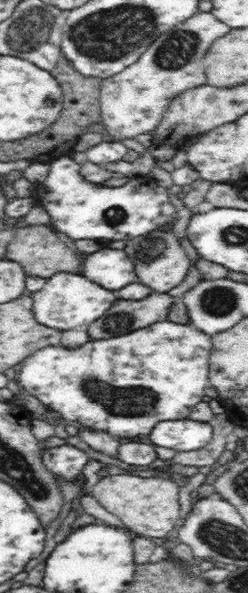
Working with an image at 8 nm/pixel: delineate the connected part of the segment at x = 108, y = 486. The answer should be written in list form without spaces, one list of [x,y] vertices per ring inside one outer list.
[[[118,474],[97,479],[98,484],[92,486],[90,493],[110,514],[117,516],[134,534],[162,542],[168,536],[180,518],[180,502],[174,479],[142,478],[130,474]]]

